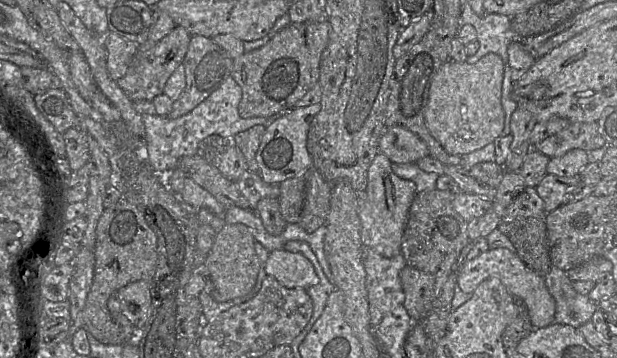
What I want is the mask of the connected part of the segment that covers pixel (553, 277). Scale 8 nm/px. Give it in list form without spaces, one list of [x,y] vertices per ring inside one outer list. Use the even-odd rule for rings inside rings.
[[[552,265],[544,277],[545,284],[555,300],[555,322],[579,328],[592,320],[598,304],[588,296],[576,292],[567,273]]]

